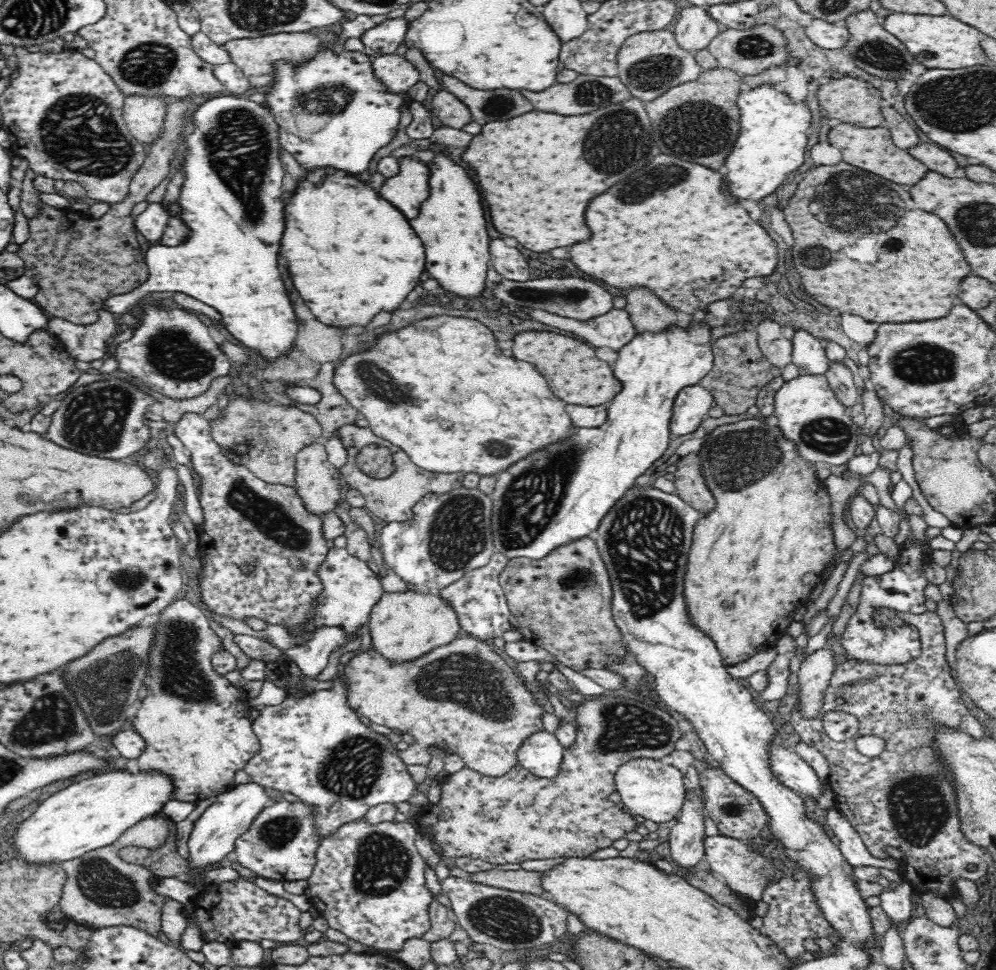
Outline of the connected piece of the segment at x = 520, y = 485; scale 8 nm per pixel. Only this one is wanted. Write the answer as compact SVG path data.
M693 322L685 331L678 326L658 335L636 334L618 353L618 360L614 364L614 378L620 380L622 392L609 402L606 422L594 429L576 427L574 438L539 450L496 476L494 490L489 495L493 504L491 535L496 552L509 559L526 557L542 560L552 550L566 546L568 542L590 537L592 532L598 530L610 508L624 498L628 490L638 486L636 478L644 475L668 450L675 399L684 388L699 385L713 368L714 356L712 345L709 344L711 331L704 322Z

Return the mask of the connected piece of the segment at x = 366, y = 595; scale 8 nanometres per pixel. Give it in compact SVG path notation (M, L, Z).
M340 547L329 548L325 559L317 566L317 575L321 582L322 592L311 601L309 617L303 623L296 625L293 632L297 636L305 636L305 640L308 641L316 634L316 630L320 630L324 626L328 628L341 628L344 631L343 643L340 643L336 649L344 646L350 640L362 639L362 628L369 624L369 618L374 605L385 594L380 583L381 577L374 573L365 562L362 562L355 555L351 555L345 548Z

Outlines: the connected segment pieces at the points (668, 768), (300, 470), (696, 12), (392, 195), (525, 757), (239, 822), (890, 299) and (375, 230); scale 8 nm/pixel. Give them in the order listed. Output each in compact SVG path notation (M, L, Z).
M638 757L628 760L616 771L615 783L617 792L622 797L622 806L626 810L658 824L676 818L687 800L682 773L675 766L664 764L660 759Z
M316 442L298 452L295 465L295 491L304 508L320 518L335 512L340 502L339 469L328 461L325 445Z
M686 7L678 10L673 35L686 52L695 54L708 48L710 42L720 34L717 22L705 7Z
M401 156L397 161L397 173L384 179L378 196L388 200L404 216L414 218L420 210L420 204L430 194L432 169L415 156Z
M545 730L524 740L518 752L518 764L540 778L556 778L565 748L555 734Z
M252 780L246 783L236 783L233 787L221 792L216 800L204 810L204 813L194 820L192 832L188 836L188 848L191 856L189 864L201 872L204 877L204 866L220 862L233 856L235 841L245 834L260 812L272 803L266 787Z
M908 214L908 218L900 218L900 226L896 230L890 230L888 234L864 234L864 238L852 242L848 250L840 250L836 258L830 262L830 252L824 246L814 246L802 242L798 260L794 264L795 245L792 247L792 266L795 266L800 275L802 286L807 294L820 304L824 304L832 310L838 310L840 314L854 314L862 316L868 322L884 324L884 322L922 322L932 318L942 318L948 314L948 310L954 306L958 284L962 278L970 274L970 266L960 250L960 246L954 242L952 232L940 220L936 214Z
M334 170L306 174L308 182L304 181L304 186L286 208L288 228L282 254L288 258L294 286L314 317L332 329L344 331L350 326L368 326L378 314L398 310L424 272L424 244L410 228L408 220L354 176L336 174Z

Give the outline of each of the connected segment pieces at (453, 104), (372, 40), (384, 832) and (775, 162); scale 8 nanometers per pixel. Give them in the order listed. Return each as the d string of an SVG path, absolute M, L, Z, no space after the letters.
M444 89L432 96L428 111L432 118L436 117L440 121L441 126L462 128L466 122L470 122L468 108L458 98L454 98L450 92L444 92Z
M396 17L386 19L378 26L366 30L361 38L365 45L363 52L372 60L386 54L401 52L409 26L406 17Z
M356 818L338 826L320 844L316 867L307 879L305 894L312 911L325 918L330 928L340 931L349 939L374 947L381 953L400 951L408 940L423 939L431 926L428 908L436 898L426 885L426 863L415 846L417 835L406 821L371 825L364 818Z
M762 85L755 89L744 88L738 96L737 107L740 111L739 135L732 154L728 154L728 160L724 160L722 168L718 170L722 175L725 192L730 200L741 202L760 202L766 196L774 194L784 181L791 178L798 172L798 168L804 162L804 152L807 149L808 128L812 120L810 109L801 104L792 105L790 97L778 93L772 89L772 85Z

